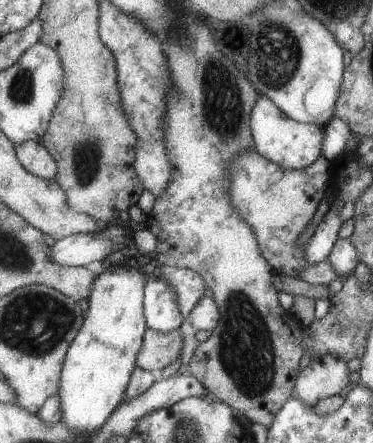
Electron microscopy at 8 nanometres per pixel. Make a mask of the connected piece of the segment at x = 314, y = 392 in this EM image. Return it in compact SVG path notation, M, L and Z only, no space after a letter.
M335 354L319 356L298 371L291 397L313 407L319 400L337 395L347 385L347 364Z

